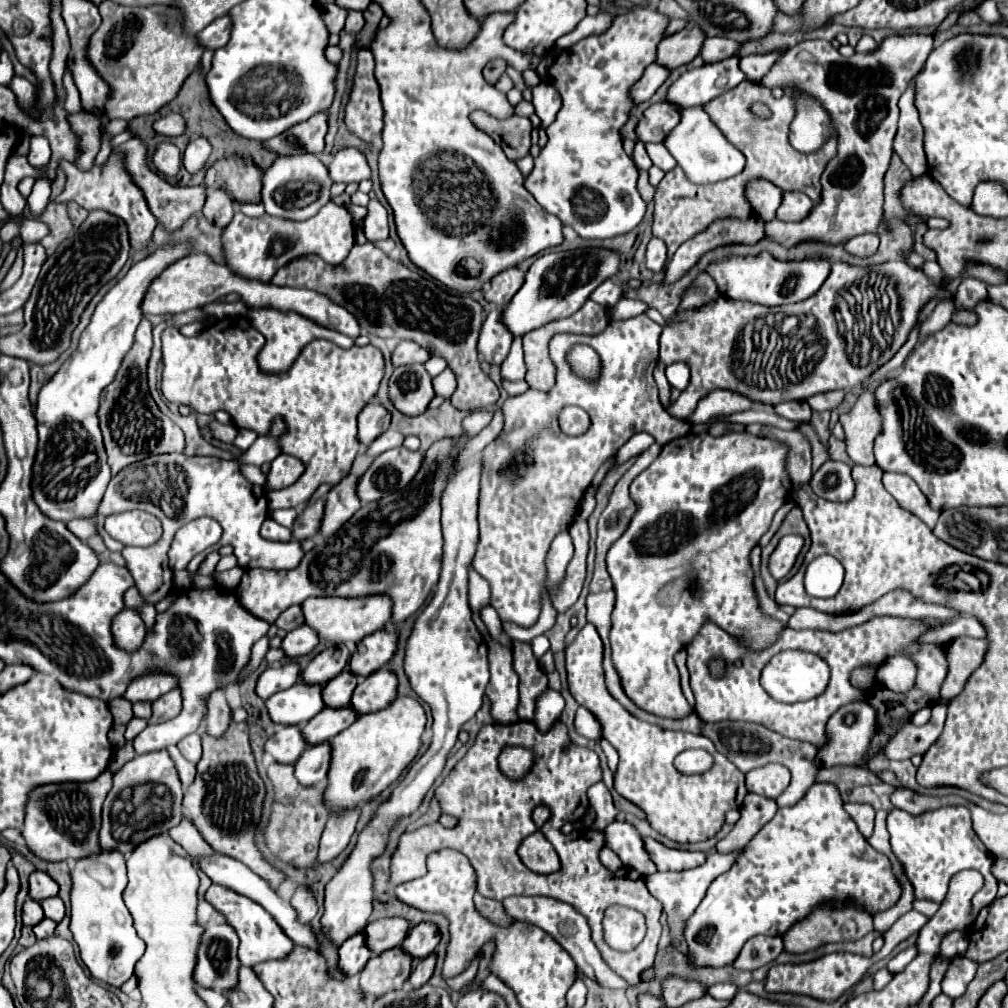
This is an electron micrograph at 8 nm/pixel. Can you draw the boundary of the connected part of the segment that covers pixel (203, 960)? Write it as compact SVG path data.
M206 900L200 902L198 908L198 926L202 926L202 936L200 936L200 944L198 944L198 954L196 954L196 966L194 966L194 974L192 980L198 986L204 988L212 988L212 990L226 990L232 988L236 984L236 974L238 974L238 936L234 932L234 928L230 928L226 924L226 920L222 920L222 914L216 912Z

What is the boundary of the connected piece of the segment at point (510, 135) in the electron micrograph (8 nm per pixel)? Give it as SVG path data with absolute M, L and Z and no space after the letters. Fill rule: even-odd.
M474 112L472 118L478 128L486 130L502 146L510 160L518 160L528 154L532 132L532 122L528 118L510 116L506 120L496 120L492 116L486 116L484 112Z

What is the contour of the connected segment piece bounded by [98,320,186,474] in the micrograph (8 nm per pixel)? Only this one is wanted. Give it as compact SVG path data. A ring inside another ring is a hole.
M141 320L136 328L134 344L130 352L124 356L114 382L102 390L98 418L112 474L118 474L124 466L144 460L146 456L182 452L186 446L182 430L160 412L150 394L146 374L150 350L152 350L152 324L148 320Z

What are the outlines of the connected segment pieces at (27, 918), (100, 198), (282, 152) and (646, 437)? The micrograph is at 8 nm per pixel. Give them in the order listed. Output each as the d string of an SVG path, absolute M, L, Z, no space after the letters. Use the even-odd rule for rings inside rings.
M26 898L24 908L22 908L22 922L24 922L24 926L36 926L42 918L44 918L42 906L36 900Z
M112 154L102 168L94 166L94 170L90 170L90 172L82 172L66 160L60 160L58 168L62 168L64 174L66 174L66 186L64 186L64 192L56 198L58 202L74 200L86 210L104 210L108 214L114 214L114 216L122 218L126 222L126 228L128 228L128 234L130 234L130 246L134 250L146 248L146 244L152 240L152 234L154 234L154 228L158 226L158 220L150 212L140 188L132 182L128 172L124 170L124 164L122 164L120 156Z
M320 112L308 120L288 128L286 132L264 140L262 146L276 156L296 156L296 154L320 154L324 150L324 136L328 130L328 114Z
M640 432L638 434L634 434L632 438L624 446L616 452L616 462L614 462L614 466L612 468L616 468L616 466L620 466L620 464L624 464L626 460L630 460L632 456L638 456L638 454L642 454L645 450L647 450L653 443L655 439L653 436L646 432Z

